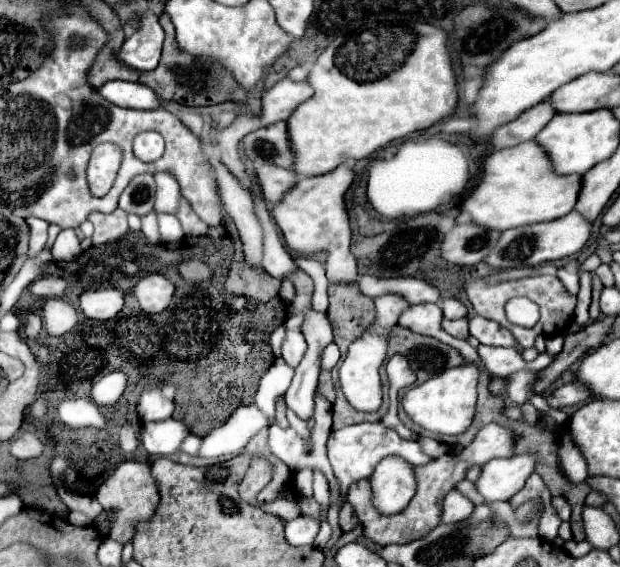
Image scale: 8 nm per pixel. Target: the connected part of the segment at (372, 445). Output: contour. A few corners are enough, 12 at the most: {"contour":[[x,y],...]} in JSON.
{"contour":[[381,421],[333,431],[329,461],[341,485],[371,477],[387,455],[431,457]]}

